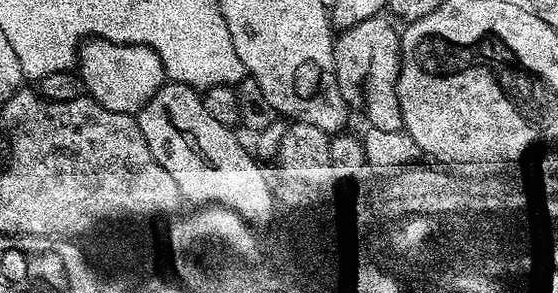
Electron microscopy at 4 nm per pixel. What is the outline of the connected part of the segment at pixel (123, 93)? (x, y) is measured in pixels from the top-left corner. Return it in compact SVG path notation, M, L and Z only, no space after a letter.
M90 38L81 45L76 56L77 71L82 71L82 84L90 99L113 112L136 114L160 91L167 79L162 59L147 44L113 44L111 40Z

